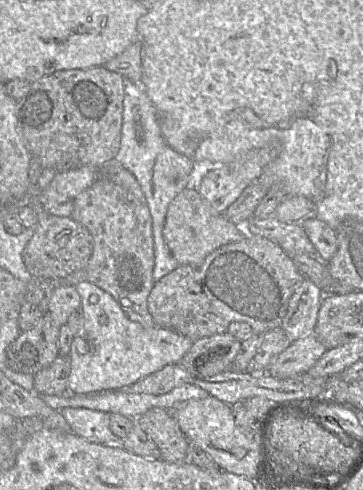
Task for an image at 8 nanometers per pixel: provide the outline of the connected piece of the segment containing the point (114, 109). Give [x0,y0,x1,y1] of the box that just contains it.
[16,66,124,172]

